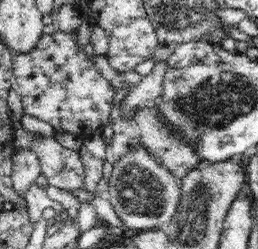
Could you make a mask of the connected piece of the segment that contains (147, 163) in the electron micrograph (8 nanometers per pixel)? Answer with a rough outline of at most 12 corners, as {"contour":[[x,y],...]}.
{"contour":[[135,148],[113,166],[109,201],[129,230],[166,231],[181,184]]}

